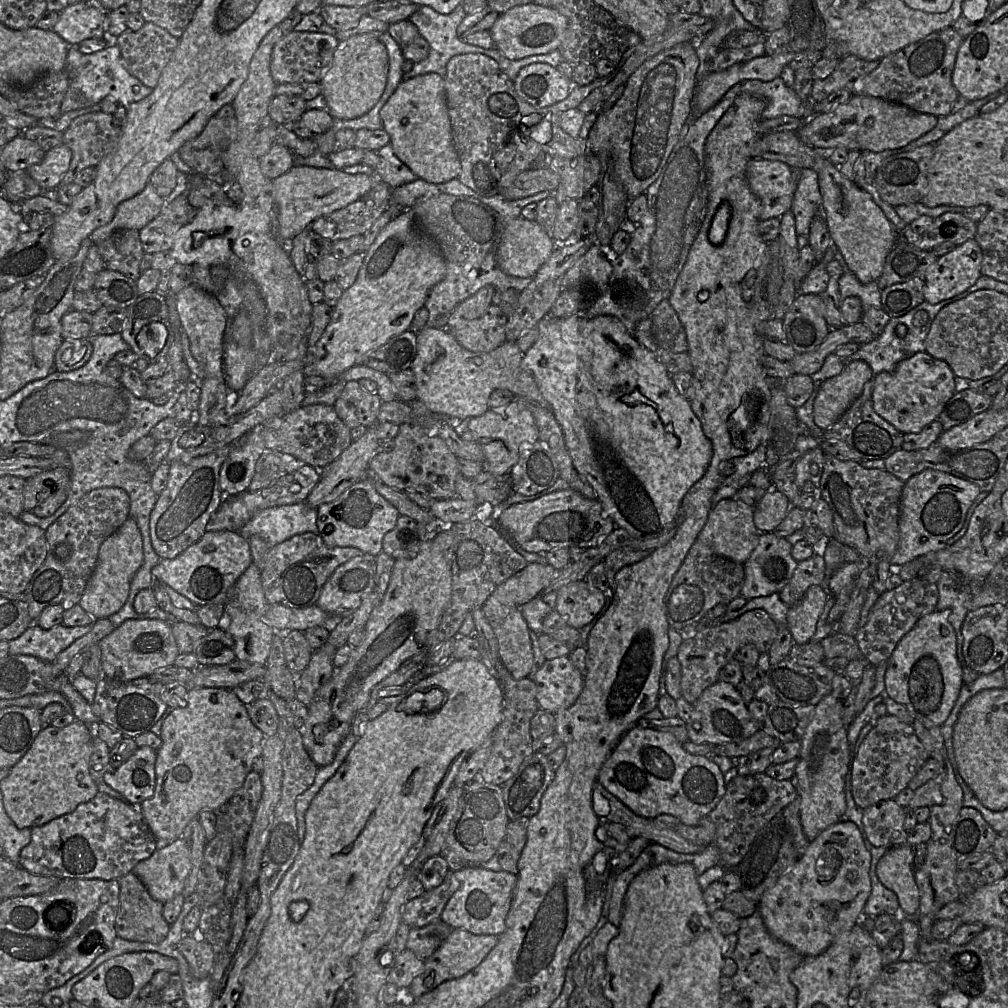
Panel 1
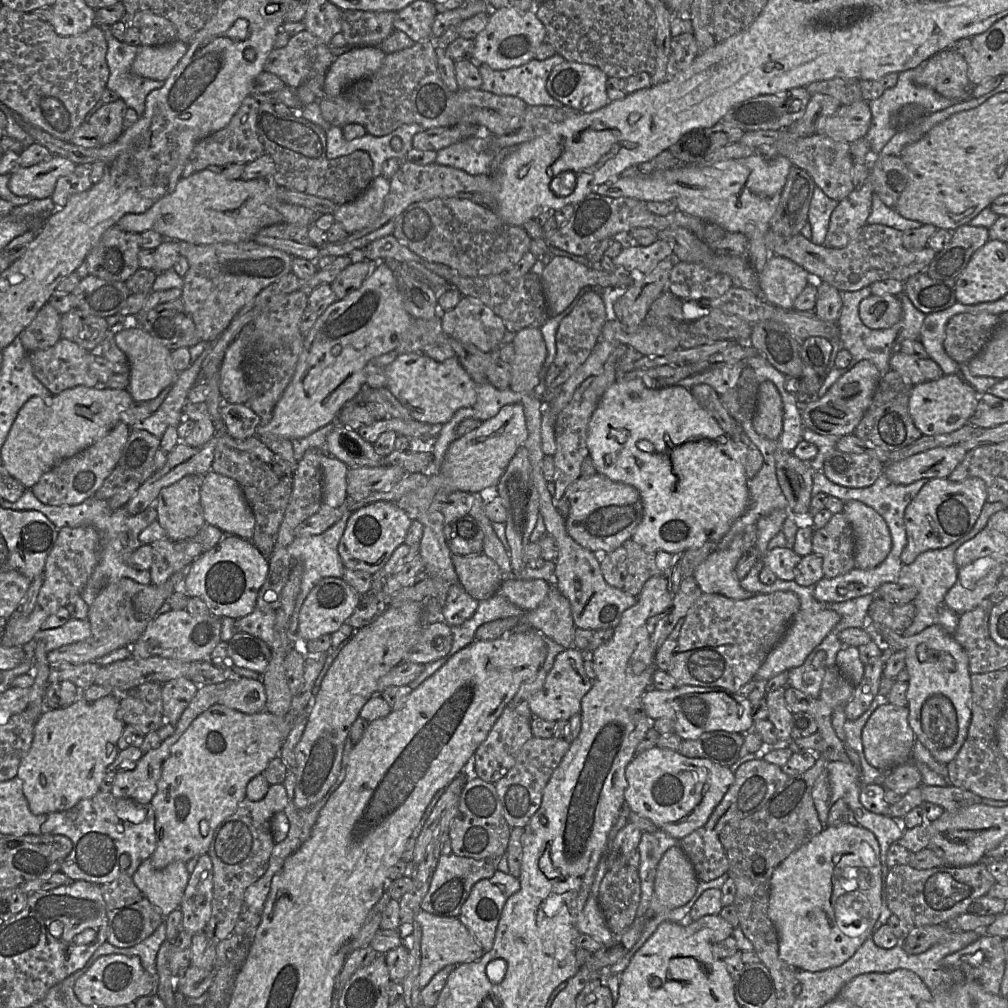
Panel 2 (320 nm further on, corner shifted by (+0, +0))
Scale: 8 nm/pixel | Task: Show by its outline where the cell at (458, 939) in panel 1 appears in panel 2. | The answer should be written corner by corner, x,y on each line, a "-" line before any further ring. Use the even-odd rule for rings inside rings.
420,910
416,920
422,929
419,973
419,986
421,989
427,986
434,975
444,967
474,962
485,953
468,929
456,917
441,917

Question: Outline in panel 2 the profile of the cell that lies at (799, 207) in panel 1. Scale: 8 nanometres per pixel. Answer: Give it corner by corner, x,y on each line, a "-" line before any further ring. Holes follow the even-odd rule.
818,186
814,188
807,221
811,225
813,244
824,245
830,217
837,205
838,201
828,197

